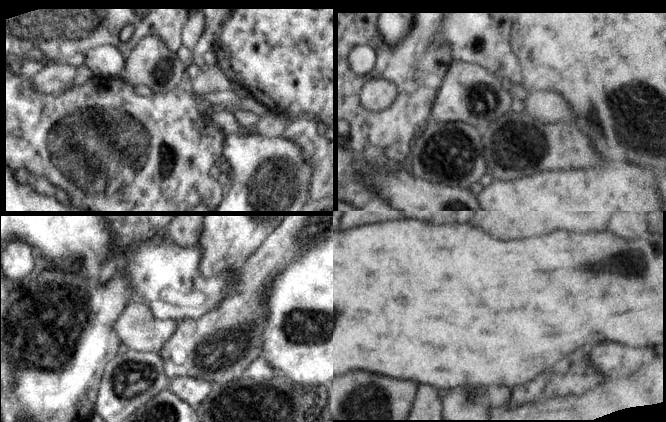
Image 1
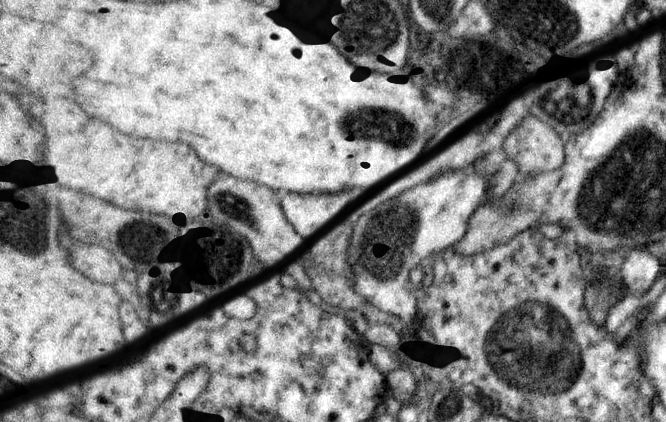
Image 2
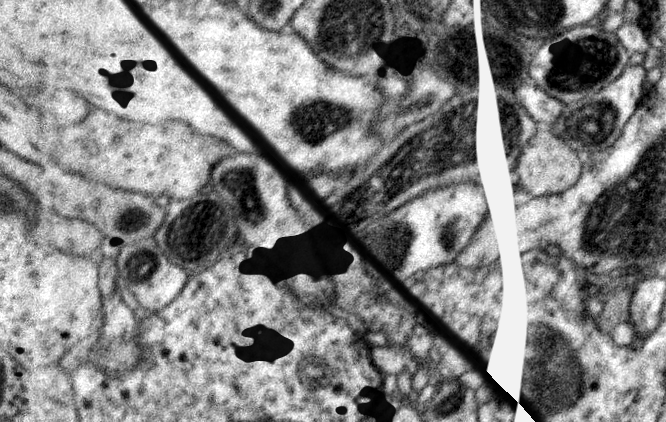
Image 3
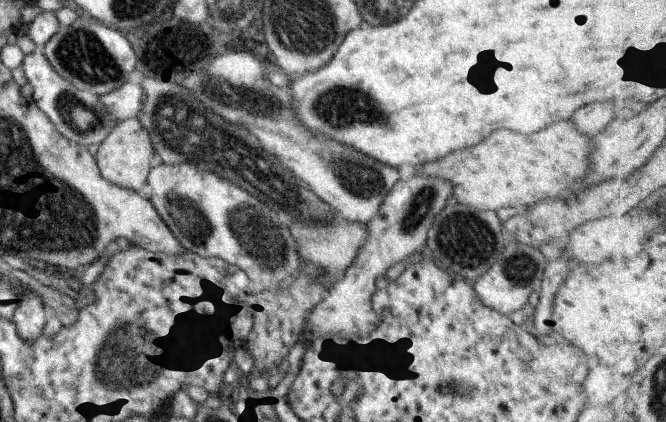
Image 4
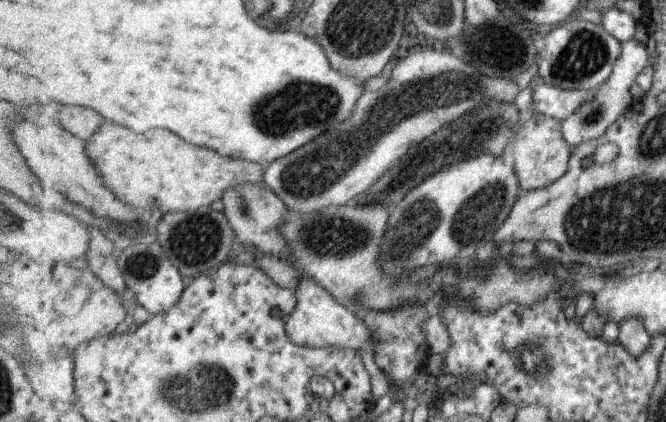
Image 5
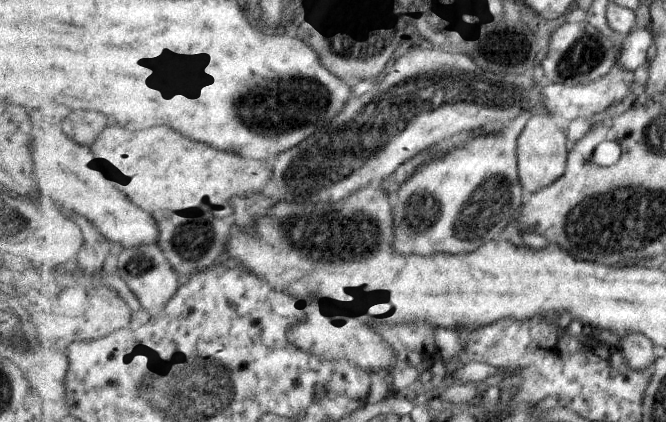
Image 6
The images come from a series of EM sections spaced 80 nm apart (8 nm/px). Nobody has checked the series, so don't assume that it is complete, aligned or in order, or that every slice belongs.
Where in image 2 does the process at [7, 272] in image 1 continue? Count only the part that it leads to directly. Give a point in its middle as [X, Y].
[640, 271]

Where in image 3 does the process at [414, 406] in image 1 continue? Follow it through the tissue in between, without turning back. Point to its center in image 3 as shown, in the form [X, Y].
[273, 5]

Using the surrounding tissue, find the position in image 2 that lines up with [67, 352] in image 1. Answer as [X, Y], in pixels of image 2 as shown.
[623, 154]

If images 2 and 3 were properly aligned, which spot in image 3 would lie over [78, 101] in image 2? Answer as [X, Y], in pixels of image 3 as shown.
[77, 86]

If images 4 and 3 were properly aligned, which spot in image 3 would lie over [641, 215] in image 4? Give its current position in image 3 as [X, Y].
[22, 208]

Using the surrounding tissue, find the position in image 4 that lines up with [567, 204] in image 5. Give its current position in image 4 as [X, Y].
[98, 204]

